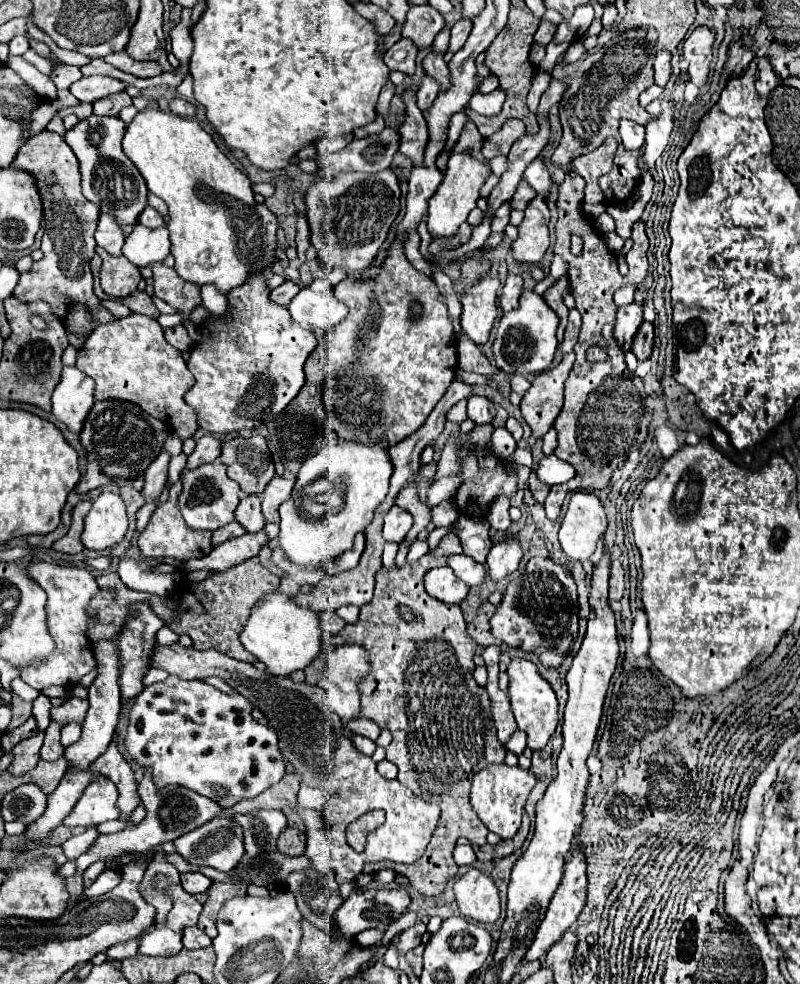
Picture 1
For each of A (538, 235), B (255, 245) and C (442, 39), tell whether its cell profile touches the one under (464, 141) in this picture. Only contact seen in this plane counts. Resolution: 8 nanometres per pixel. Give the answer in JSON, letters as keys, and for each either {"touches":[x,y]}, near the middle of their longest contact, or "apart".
{"A":"apart","B":"apart","C":"apart"}

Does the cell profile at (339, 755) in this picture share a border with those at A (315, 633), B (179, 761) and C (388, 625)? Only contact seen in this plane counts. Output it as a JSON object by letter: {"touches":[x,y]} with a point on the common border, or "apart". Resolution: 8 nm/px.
{"A":{"touches":[274,673]},"B":{"touches":[278,740]},"C":{"touches":[435,826]}}

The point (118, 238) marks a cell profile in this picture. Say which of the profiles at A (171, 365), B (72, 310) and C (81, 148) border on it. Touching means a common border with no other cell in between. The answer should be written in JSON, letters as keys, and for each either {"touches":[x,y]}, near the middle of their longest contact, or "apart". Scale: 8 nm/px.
{"A":"apart","B":{"touches":[95,230]},"C":{"touches":[114,216]}}

